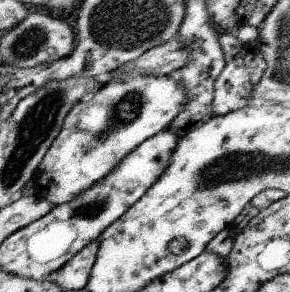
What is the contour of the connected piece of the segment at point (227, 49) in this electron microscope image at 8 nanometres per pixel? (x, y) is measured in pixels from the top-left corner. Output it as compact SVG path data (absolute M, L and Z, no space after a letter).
M230 33L218 34L219 46L222 50L224 67L213 83L212 111L214 116L223 116L232 110L237 110L253 102L251 91L260 81L265 69L263 55L255 44L242 43Z

